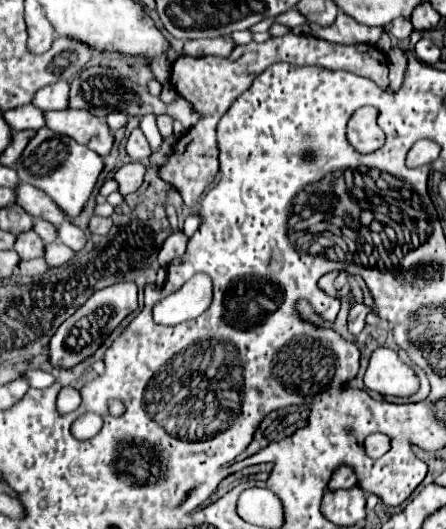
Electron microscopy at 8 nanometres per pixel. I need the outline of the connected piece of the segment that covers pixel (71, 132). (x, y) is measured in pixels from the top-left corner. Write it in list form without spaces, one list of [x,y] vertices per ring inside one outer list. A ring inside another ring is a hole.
[[[88,110],[44,112],[44,120],[46,128],[76,138],[76,142],[100,156],[106,156],[114,144],[114,134],[108,130],[108,124]]]

